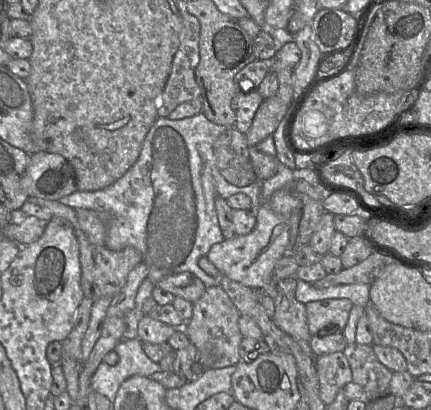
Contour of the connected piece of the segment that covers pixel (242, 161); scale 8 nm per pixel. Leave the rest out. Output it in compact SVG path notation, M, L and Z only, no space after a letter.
M234 126L227 127L215 140L213 152L221 175L237 187L245 187L257 180L250 161L246 135Z

